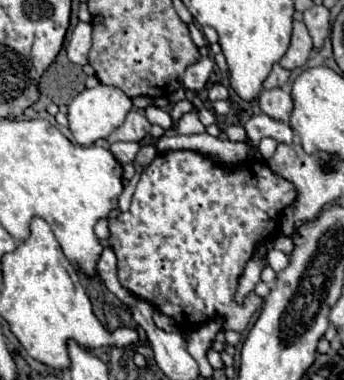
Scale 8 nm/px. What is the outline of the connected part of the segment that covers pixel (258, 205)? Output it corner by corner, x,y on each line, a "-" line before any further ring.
167,151
157,155
155,161
141,173
131,209
117,219
109,219
109,237
103,239
101,245
115,251
121,285
139,299
151,301
151,305
171,317
179,329
195,331
201,323
221,315
225,319
223,331
233,329
241,333
249,325
249,319
257,311
261,299
255,293
249,293
245,303
237,305
233,295
239,277
245,263
253,257
255,245
277,235
277,215
293,201
295,187
289,181
283,181
283,177
275,177
275,173
271,173
271,169
267,169
261,161
227,171
201,153

